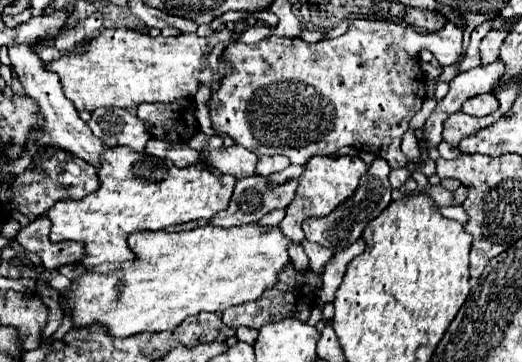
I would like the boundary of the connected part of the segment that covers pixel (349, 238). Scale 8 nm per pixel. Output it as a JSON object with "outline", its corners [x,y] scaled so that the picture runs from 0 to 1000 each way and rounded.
{"outline":[[[736,436],[716,442],[713,459],[705,464],[705,475],[697,475],[697,486],[690,492],[690,508],[686,508],[682,530],[674,536],[674,547],[659,552],[659,564],[651,564],[628,597],[621,597],[621,602],[590,602],[579,619],[586,663],[605,669],[605,674],[625,680],[625,685],[640,685],[640,702],[659,691],[659,685],[667,685],[670,674],[678,674],[693,652],[693,635],[701,630],[701,619],[713,602],[720,602],[720,591],[728,591],[728,580],[736,580],[743,569],[743,558],[751,552],[751,541],[747,541],[751,514],[747,514],[743,481],[747,481],[743,448]]]}

